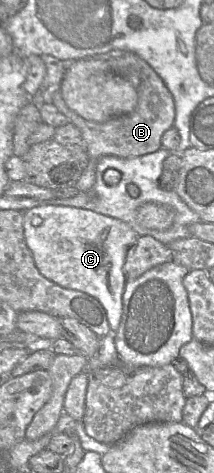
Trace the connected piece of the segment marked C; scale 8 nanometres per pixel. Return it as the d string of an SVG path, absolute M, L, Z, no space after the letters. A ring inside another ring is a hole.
M43 205L23 213L26 244L39 272L57 285L84 292L103 306L112 331L117 331L123 313L127 278L123 271L128 249L139 235L126 222L92 210Z

